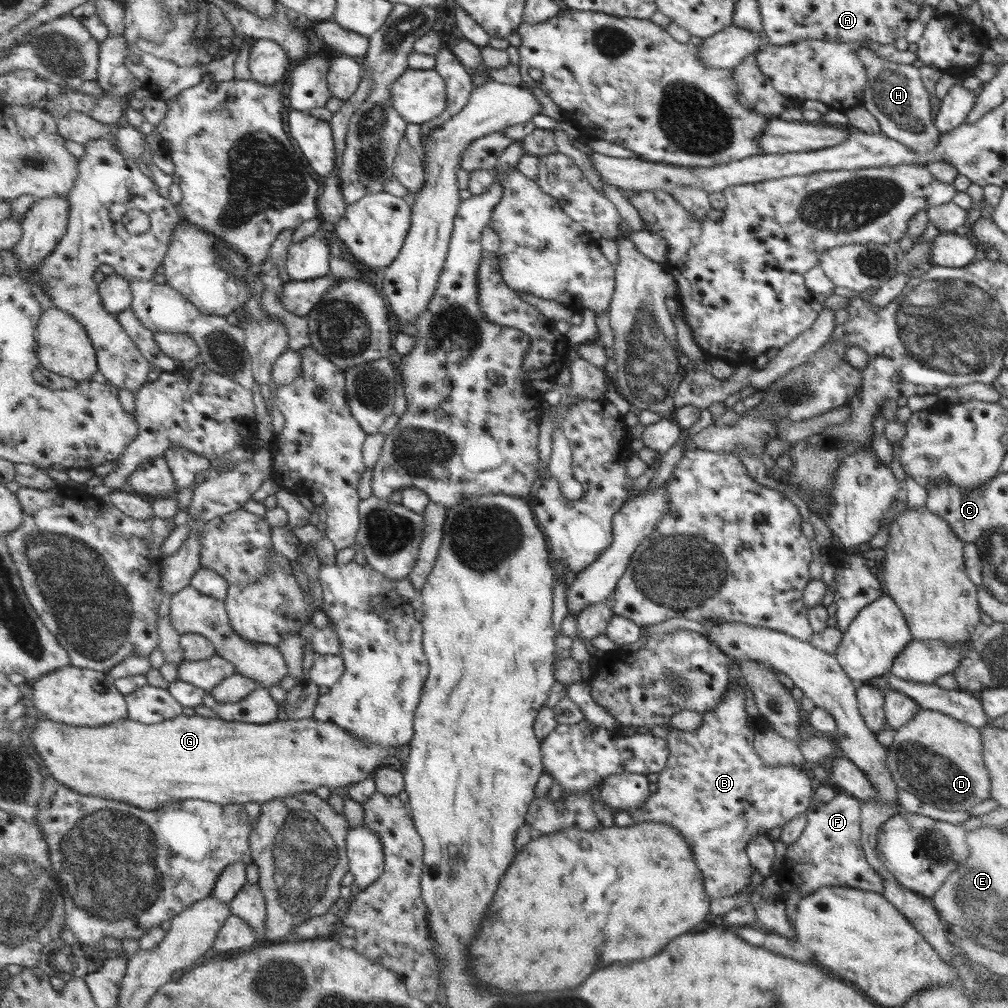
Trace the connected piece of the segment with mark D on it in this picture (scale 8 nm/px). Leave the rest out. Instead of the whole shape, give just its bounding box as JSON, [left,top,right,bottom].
[884,707,990,811]

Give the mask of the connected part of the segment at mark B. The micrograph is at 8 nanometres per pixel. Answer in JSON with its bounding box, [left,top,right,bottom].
[615,680,814,900]

